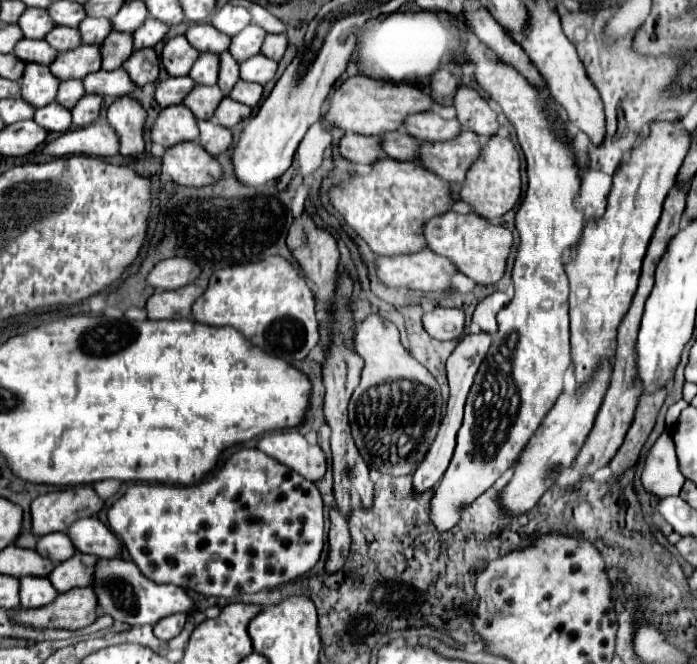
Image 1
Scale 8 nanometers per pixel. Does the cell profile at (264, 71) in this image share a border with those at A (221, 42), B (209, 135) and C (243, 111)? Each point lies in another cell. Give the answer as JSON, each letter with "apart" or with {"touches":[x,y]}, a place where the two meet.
{"A":"apart","B":"apart","C":"apart"}

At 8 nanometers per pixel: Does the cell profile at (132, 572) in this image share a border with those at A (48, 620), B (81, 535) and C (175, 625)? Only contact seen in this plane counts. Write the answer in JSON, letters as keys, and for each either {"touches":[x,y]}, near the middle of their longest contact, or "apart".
{"A":{"touches":[96,599]},"B":{"touches":[110,558]},"C":{"touches":[173,614]}}

